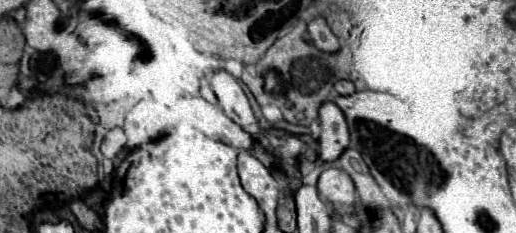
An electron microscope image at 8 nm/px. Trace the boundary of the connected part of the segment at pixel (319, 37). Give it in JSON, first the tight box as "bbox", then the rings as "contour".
{"bbox":[309,19,339,51],"contour":[[[315,19],[309,23],[309,39],[315,47],[319,47],[321,51],[337,51],[339,49],[339,41],[333,35],[333,31],[327,27],[325,19]]]}

